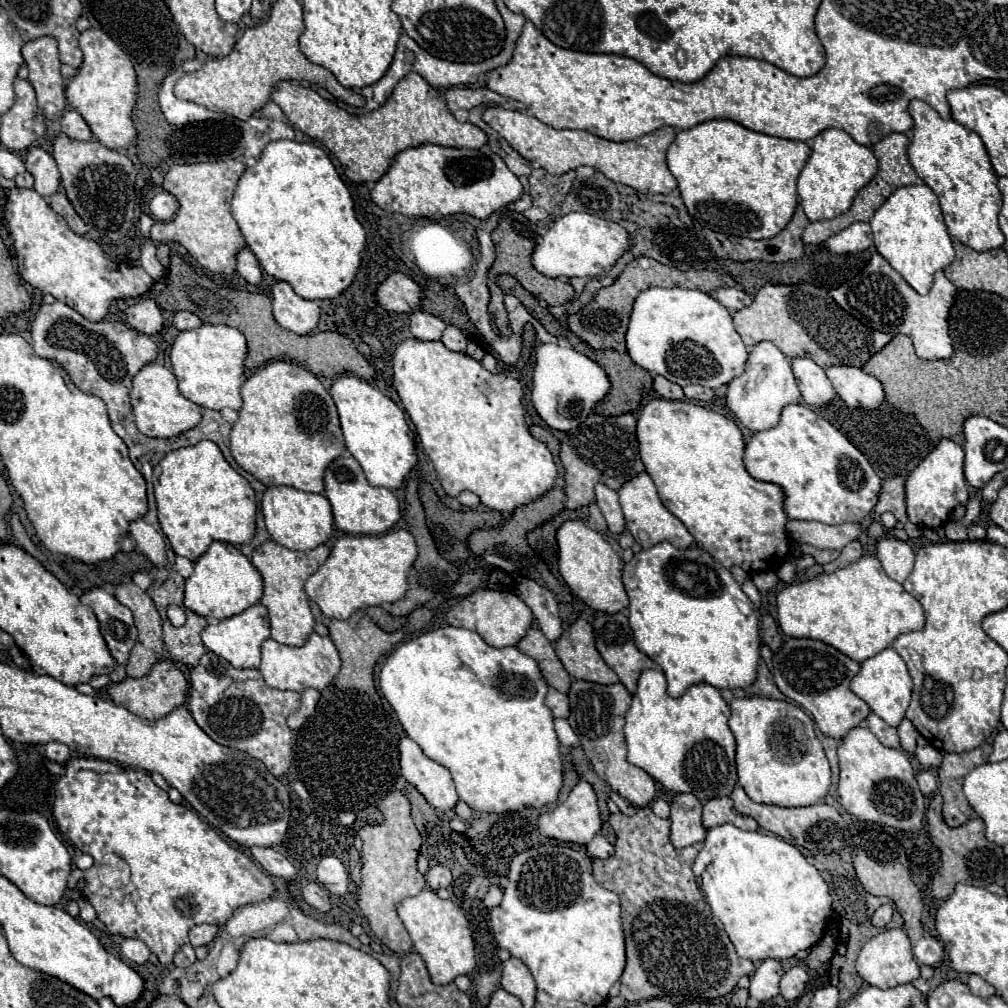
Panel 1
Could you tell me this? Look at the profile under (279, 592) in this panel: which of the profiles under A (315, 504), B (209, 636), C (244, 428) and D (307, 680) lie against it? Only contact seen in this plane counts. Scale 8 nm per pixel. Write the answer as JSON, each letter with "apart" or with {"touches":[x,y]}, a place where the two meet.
{"A":{"touches":[295,549]},"B":{"touches":[267,618]},"C":"apart","D":{"touches":[290,644]}}

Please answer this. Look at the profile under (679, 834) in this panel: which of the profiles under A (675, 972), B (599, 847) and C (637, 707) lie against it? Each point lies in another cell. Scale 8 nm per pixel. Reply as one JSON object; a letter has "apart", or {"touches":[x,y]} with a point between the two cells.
{"A":{"touches":[671,841]},"B":"apart","C":{"touches":[691,794]}}

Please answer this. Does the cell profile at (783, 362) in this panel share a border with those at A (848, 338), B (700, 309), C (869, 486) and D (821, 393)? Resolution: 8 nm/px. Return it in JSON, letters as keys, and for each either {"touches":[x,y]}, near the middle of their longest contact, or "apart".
{"A":{"touches":[773,344]},"B":{"touches":[743,369]},"C":{"touches":[779,416]},"D":{"touches":[795,381]}}

